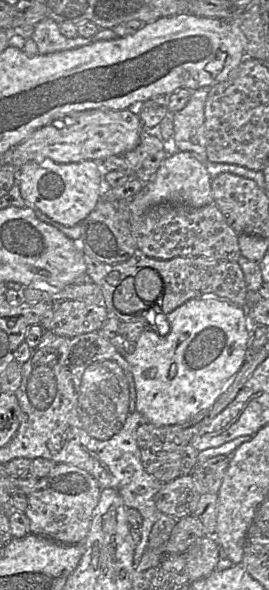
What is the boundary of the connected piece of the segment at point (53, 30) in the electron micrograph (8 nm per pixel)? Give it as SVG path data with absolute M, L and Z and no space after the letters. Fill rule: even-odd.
M45 18L34 26L32 39L38 47L38 54L50 54L66 51L97 41L113 40L120 38L112 29L100 29L93 37L67 38L61 34L59 24L51 18Z

